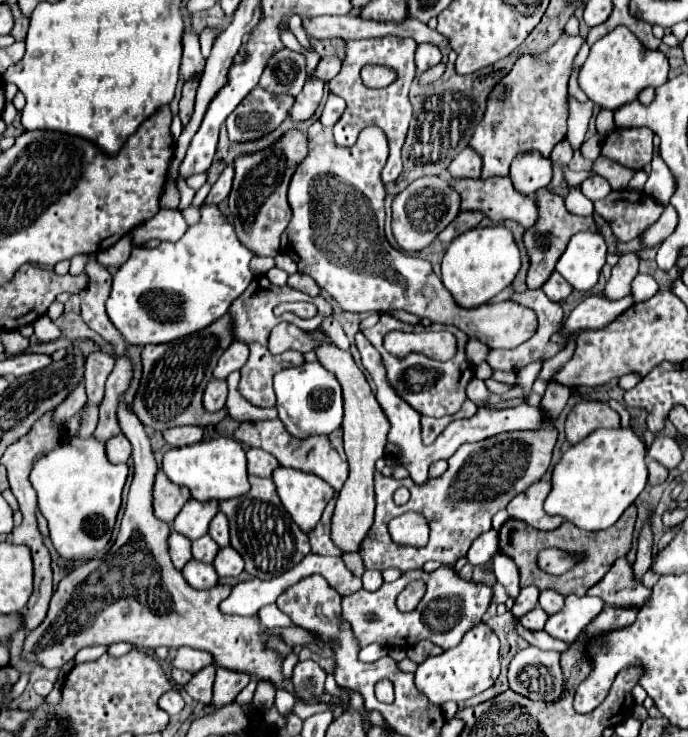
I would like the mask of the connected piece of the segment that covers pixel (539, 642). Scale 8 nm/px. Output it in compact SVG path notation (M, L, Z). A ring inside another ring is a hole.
M520 624L516 626L516 630L520 632L520 636L528 642L528 644L532 644L532 646L536 646L536 648L540 648L540 650L554 650L554 652L566 652L568 648L570 648L570 644L564 644L562 640L556 640L556 638L552 638L552 636L548 636L548 632L530 632L530 630L526 630L526 628L522 628Z

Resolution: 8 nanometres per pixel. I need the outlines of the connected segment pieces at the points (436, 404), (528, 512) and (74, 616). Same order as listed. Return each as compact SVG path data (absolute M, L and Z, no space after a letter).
M382 314L380 322L374 328L364 328L362 330L362 334L374 344L374 348L380 350L380 354L384 358L384 366L388 370L388 382L394 386L398 396L404 398L414 410L418 410L424 416L444 416L444 414L458 412L462 402L466 400L466 386L474 378L474 368L468 364L465 355L468 336L462 334L460 330L456 330L454 326L450 326L450 332L456 336L456 340L460 340L461 345L457 345L457 353L452 360L434 362L432 358L420 356L420 354L412 354L412 356L404 356L404 358L396 358L396 356L388 354L388 350L384 348L384 336L392 330L418 332L418 330L422 330L422 326L410 326L410 324L404 324L404 322L400 322L398 318L394 318L390 314Z
M536 482L522 494L514 496L514 500L508 504L508 514L516 520L526 522L528 526L534 526L538 530L554 530L556 526L562 524L560 516L550 516L544 512L542 504L550 492L550 482Z
M124 402L118 410L118 420L124 436L128 436L132 444L132 458L134 458L134 480L128 492L128 504L122 518L120 534L114 540L112 548L102 556L88 560L86 564L72 570L62 582L58 584L58 590L52 596L50 610L46 620L26 636L24 644L24 658L36 660L46 668L62 668L70 658L76 656L76 652L84 646L98 646L98 644L116 644L116 642L130 642L140 650L154 650L158 646L168 648L196 648L206 650L212 654L216 666L222 666L226 670L234 672L246 672L250 676L258 676L260 680L268 680L274 684L274 688L284 688L294 694L294 686L290 678L284 678L282 674L282 662L284 656L276 650L268 648L268 630L262 626L258 616L244 618L244 616L226 616L220 612L220 602L232 592L230 584L216 584L216 588L208 590L196 590L192 588L180 570L174 568L170 556L168 556L168 534L170 526L162 520L158 520L152 512L152 484L154 476L158 472L158 464L154 460L150 440L144 432L142 422L134 412L130 412Z

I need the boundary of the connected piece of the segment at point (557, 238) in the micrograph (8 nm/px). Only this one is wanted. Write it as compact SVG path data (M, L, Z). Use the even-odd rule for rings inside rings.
M546 188L538 190L536 192L536 202L538 202L538 212L540 212L540 218L536 222L536 226L528 228L526 234L524 234L524 246L528 248L528 256L530 256L530 270L528 270L528 288L530 290L536 290L540 288L548 278L550 274L554 272L554 266L558 262L558 258L562 256L562 252L566 250L566 244L568 240L580 232L580 230L594 230L598 232L592 216L574 216L566 210L564 206L564 200L552 192L548 192Z

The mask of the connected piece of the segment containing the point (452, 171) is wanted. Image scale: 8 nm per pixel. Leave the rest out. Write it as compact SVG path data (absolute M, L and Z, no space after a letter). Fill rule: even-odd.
M464 148L448 166L448 174L454 180L462 180L462 178L480 178L480 170L482 170L482 160L480 156L472 150L472 148Z

